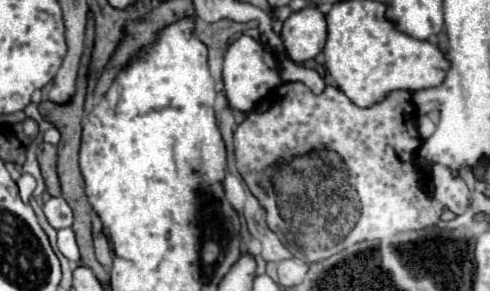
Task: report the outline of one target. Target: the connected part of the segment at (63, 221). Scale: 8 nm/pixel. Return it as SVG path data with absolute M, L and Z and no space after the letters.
M51 197L43 205L43 213L45 213L47 221L51 223L51 227L55 227L55 229L63 229L63 227L73 225L73 211L63 197Z

